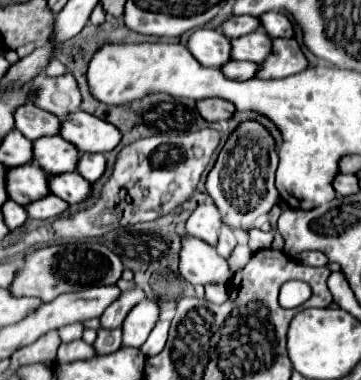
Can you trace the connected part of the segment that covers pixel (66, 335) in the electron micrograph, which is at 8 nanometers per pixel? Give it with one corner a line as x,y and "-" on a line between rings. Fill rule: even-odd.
77,322
77,324
63,326
63,328
59,330
59,334
61,334
61,340
63,340
63,342
77,340
77,338
81,338
81,334
83,334
83,322

